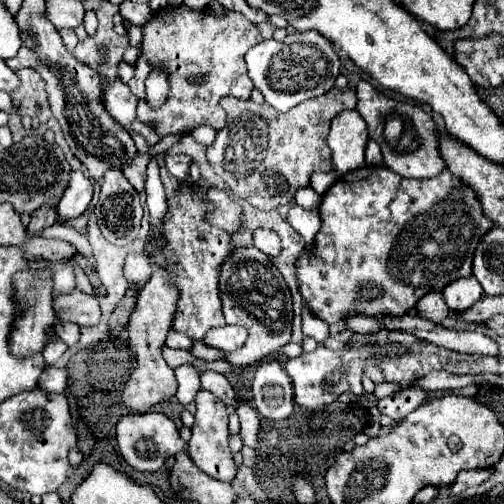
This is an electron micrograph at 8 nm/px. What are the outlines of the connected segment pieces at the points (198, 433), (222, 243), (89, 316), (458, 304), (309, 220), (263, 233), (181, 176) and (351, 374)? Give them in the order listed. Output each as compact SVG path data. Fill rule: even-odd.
M200 389L196 399L196 421L192 427L192 439L188 443L188 453L192 457L192 461L196 465L200 465L200 469L204 469L204 473L208 473L210 477L218 479L218 481L226 481L230 483L236 473L238 467L232 459L232 451L228 447L228 409L224 403L220 403L216 397L209 391Z
M182 185L172 197L168 197L168 211L162 217L160 229L164 249L160 249L160 257L156 257L156 265L172 273L172 283L180 293L172 327L186 333L194 341L202 341L208 329L222 327L226 323L222 315L218 277L220 265L234 251L234 243L224 229L218 229L206 221L206 213L212 213L212 209L216 207L202 199L192 185Z
M72 291L58 295L54 299L56 317L62 321L72 321L76 325L96 325L100 321L100 307L92 295L82 291Z
M466 277L466 279L452 281L452 285L448 285L442 291L442 295L444 295L450 311L464 311L472 303L476 303L478 299L484 297L484 289L478 285L476 277Z
M292 205L288 209L288 217L286 219L304 237L304 241L308 245L312 245L318 229L320 229L320 209L316 207L316 209L306 211L306 209L298 207L298 205Z
M258 229L254 233L254 245L262 253L266 253L268 257L278 257L280 255L280 237L270 229Z
M166 153L164 155L164 165L166 165L168 173L174 175L178 181L188 179L188 163L190 163L188 155L176 155L176 153Z
M318 345L312 353L302 353L296 359L288 359L286 361L286 373L292 379L294 385L294 401L304 407L306 411L320 411L324 405L330 405L332 401L336 401L342 393L352 391L356 396L365 396L371 404L368 408L376 406L375 396L367 393L362 389L362 373L364 373L364 361L374 365L378 353L380 353L380 345L364 345L364 347L344 347L340 351L332 351L326 349L324 345Z

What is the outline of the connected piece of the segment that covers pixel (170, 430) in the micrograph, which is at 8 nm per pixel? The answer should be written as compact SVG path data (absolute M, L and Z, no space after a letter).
M142 413L122 417L116 425L116 441L124 461L136 471L158 471L166 463L166 459L174 457L186 447L172 419L168 419L162 413Z

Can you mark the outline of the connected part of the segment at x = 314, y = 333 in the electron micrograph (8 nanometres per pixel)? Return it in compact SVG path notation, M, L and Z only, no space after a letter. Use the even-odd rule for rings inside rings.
M306 305L302 307L302 333L314 337L318 343L326 341L326 333L328 333L328 323L320 321L314 313L310 313Z

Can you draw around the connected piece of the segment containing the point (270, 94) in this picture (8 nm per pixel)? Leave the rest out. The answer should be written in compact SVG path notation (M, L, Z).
M314 29L288 33L284 41L262 41L246 53L246 63L256 89L266 97L266 103L278 111L288 111L306 99L320 97L334 89L342 65L334 45Z

